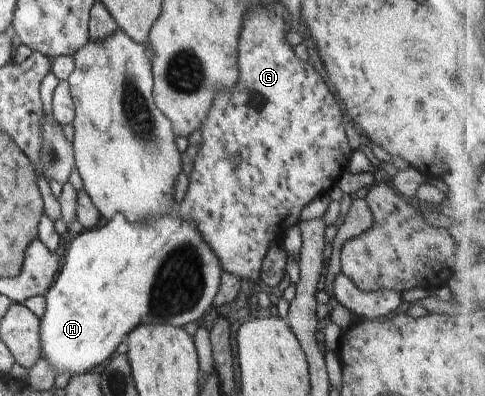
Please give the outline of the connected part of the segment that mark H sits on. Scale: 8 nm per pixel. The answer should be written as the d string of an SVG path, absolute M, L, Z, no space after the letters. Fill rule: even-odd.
M174 209L170 216L154 216L154 218L148 218L144 222L136 222L136 224L130 224L124 214L116 214L110 222L103 222L100 226L87 230L86 232L78 233L78 236L70 242L68 246L68 254L66 254L66 260L64 260L64 266L56 282L52 285L52 288L46 293L46 310L44 315L40 318L40 350L41 356L44 356L50 366L56 370L56 374L67 373L71 375L85 375L90 372L92 368L102 364L111 354L116 352L120 342L122 342L124 336L130 334L136 326L140 324L150 324L150 326L156 326L156 324L169 324L175 327L184 327L188 322L200 321L204 314L206 314L214 305L214 297L218 294L221 282L221 276L223 272L216 254L212 252L212 248L204 242L204 238L200 236L200 232L196 230L194 222L190 220L182 220L178 216L177 210Z

